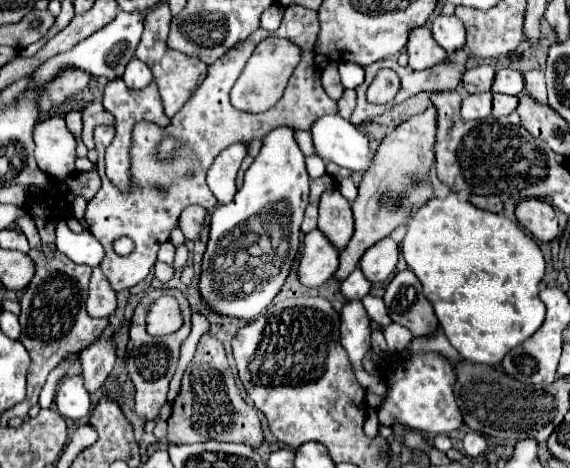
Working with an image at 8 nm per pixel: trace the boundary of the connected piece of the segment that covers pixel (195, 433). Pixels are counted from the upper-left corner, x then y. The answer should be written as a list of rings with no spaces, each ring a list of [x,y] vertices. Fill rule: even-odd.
[[[203,334],[197,344],[197,352],[183,374],[181,392],[173,402],[173,414],[167,424],[169,424],[167,426],[169,444],[193,444],[203,440],[217,440],[217,442],[243,442],[249,444],[251,448],[257,448],[263,442],[257,410],[241,398],[225,356],[225,348],[211,334]]]

